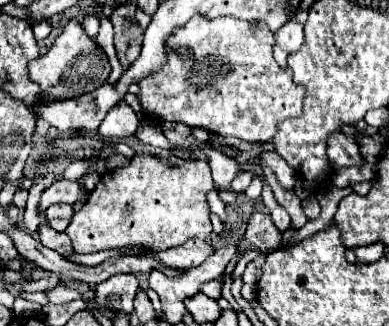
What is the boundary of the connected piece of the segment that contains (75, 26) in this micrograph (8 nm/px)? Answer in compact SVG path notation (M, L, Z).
M72 19L62 35L54 41L54 45L48 49L46 55L34 59L28 67L28 79L36 85L40 85L40 97L44 103L50 101L62 101L62 99L74 99L84 93L90 93L106 83L110 73L110 63L104 55L104 51L98 47L94 39L90 39L80 23Z

